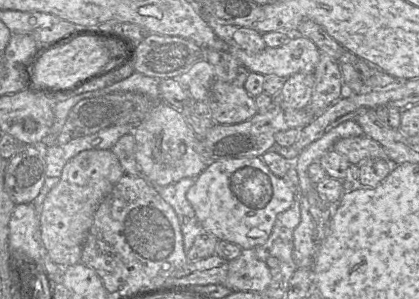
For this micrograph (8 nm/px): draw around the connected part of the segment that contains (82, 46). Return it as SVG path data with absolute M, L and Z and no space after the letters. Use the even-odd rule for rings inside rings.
M82 35L71 42L54 48L37 58L28 68L26 80L29 87L38 90L62 91L76 87L92 76L109 59L105 40Z

